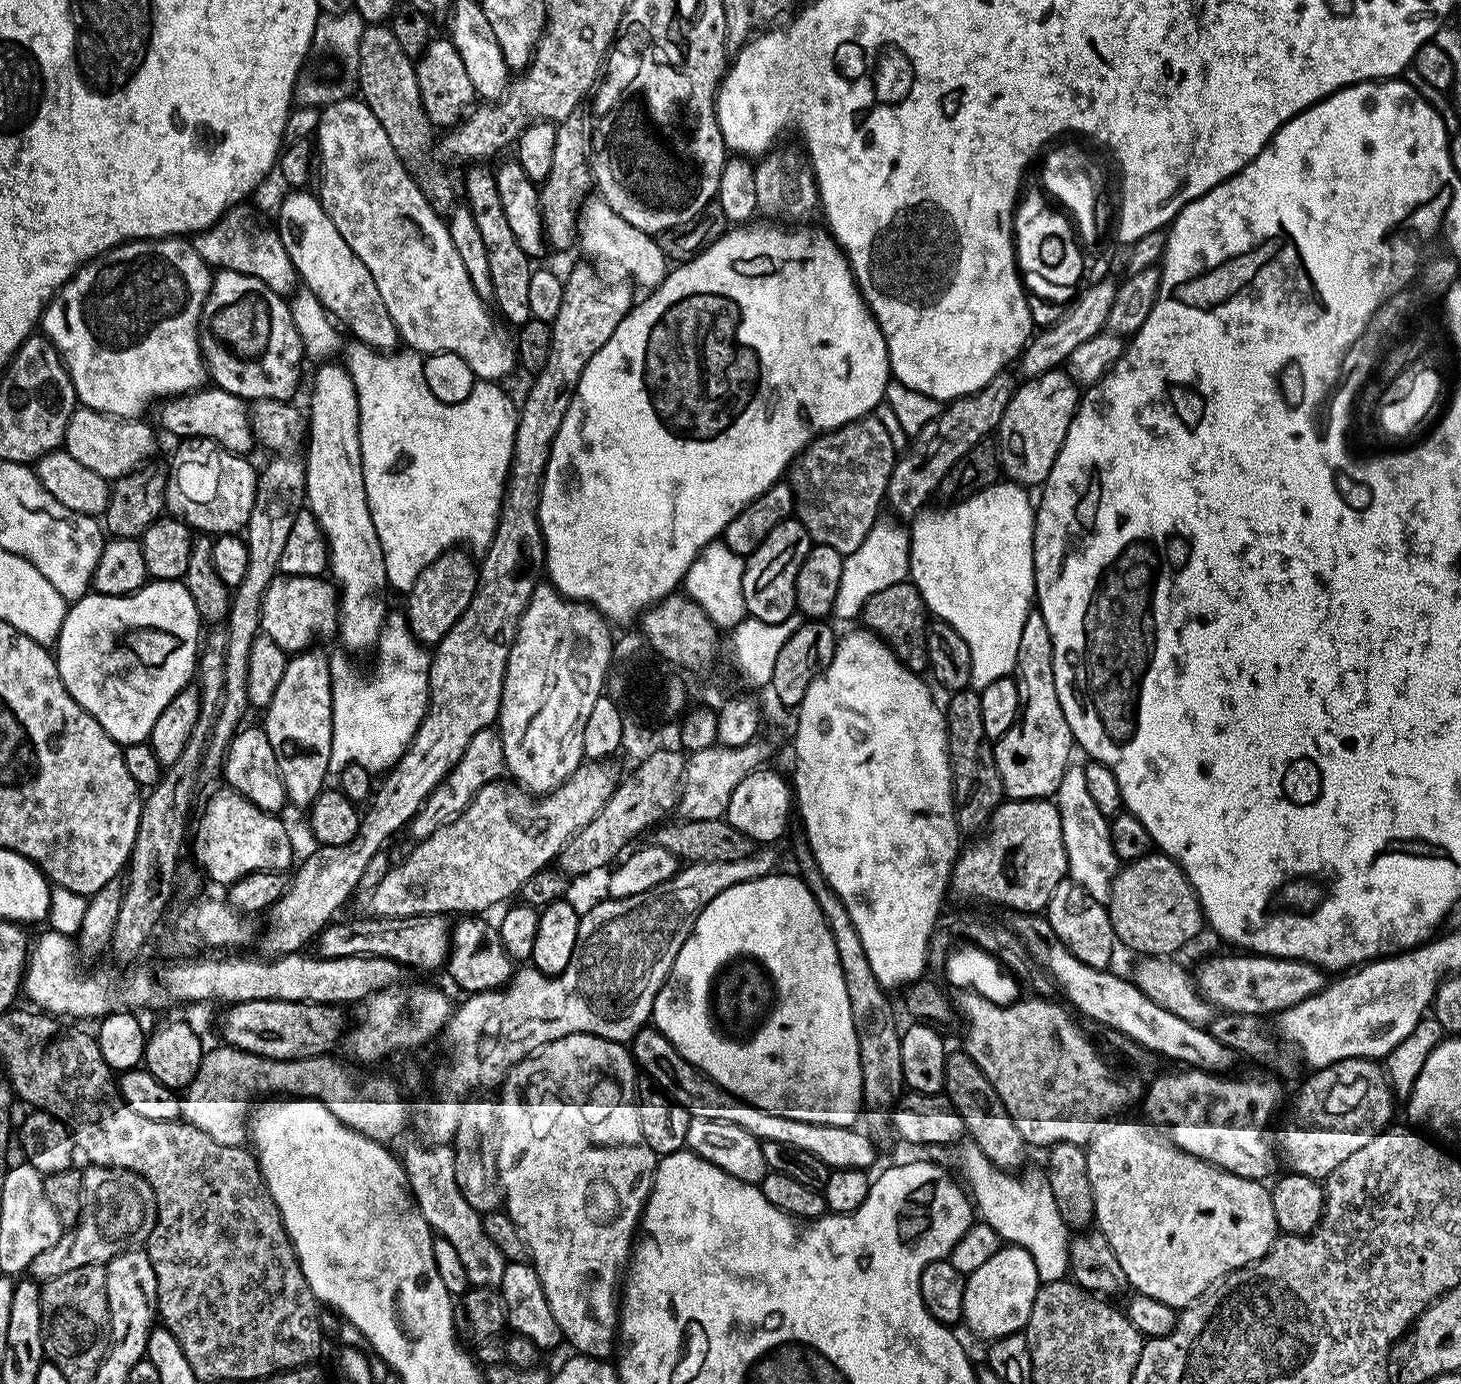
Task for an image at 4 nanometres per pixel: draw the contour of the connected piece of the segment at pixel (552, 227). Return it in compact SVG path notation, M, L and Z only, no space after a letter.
M570 115L556 124L554 162L550 165L550 174L538 188L541 218L544 220L544 239L553 249L556 247L560 252L577 243L581 198L591 189L594 182L594 174L588 161L590 136L586 130L584 133L582 116Z

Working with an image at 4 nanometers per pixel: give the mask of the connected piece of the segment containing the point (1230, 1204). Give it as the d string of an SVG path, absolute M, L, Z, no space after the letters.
M1116 1118L1105 1123L1093 1135L1086 1148L1088 1153L1086 1166L1090 1170L1090 1186L1094 1190L1094 1210L1096 1211L1094 1224L1100 1232L1106 1234L1110 1246L1114 1246L1114 1254L1118 1254L1118 1262L1122 1262L1122 1270L1126 1270L1129 1285L1133 1289L1136 1287L1135 1291L1139 1295L1158 1298L1158 1302L1166 1302L1166 1306L1183 1310L1188 1305L1195 1304L1213 1286L1219 1285L1224 1277L1231 1274L1233 1270L1247 1264L1255 1264L1270 1250L1270 1246L1276 1241L1278 1235L1272 1194L1259 1180L1251 1180L1250 1178L1242 1178L1238 1174L1230 1174L1217 1164L1211 1164L1194 1154L1184 1152L1159 1127L1153 1126L1143 1119L1141 1119L1142 1121L1120 1119L1124 1118Z

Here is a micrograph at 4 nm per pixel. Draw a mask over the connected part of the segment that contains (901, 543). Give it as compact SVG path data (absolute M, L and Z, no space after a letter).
M887 518L877 520L870 534L866 534L862 546L858 546L858 550L844 557L842 578L838 582L838 594L834 598L831 611L833 617L855 621L866 606L866 598L878 594L878 590L886 590L886 586L903 584L909 579L910 532L903 523L892 520Z

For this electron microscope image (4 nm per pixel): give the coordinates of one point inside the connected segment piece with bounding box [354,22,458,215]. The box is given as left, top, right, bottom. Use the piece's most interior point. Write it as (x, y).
(389, 87)

